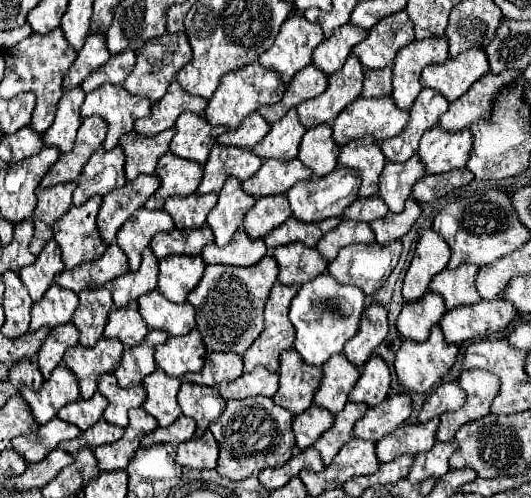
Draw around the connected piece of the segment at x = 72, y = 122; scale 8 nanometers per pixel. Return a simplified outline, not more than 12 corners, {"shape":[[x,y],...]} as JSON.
{"shape":[[82,88],[64,90],[56,120],[44,132],[44,146],[74,148],[82,124]]}

